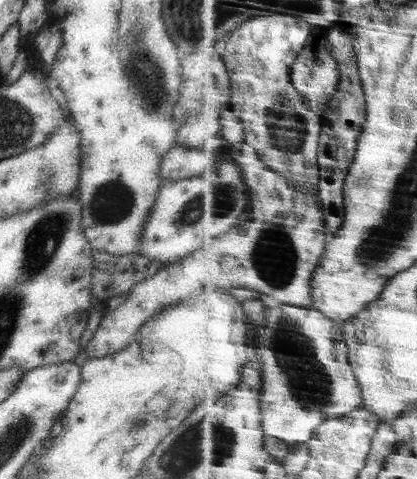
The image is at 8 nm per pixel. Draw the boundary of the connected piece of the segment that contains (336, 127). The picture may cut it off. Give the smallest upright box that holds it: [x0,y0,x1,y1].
[320,26,368,234]

